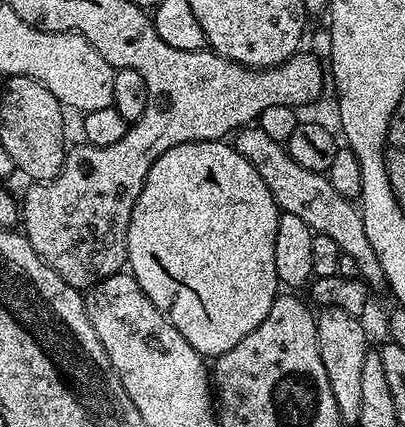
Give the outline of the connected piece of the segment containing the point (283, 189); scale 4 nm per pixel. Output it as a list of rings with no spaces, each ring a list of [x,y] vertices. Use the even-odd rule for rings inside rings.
[[[257,124],[238,129],[233,138],[233,146],[257,170],[257,174],[261,175],[261,180],[273,194],[280,211],[296,215],[311,228],[312,233],[328,234],[344,255],[356,259],[360,279],[372,293],[385,292],[388,289],[385,270],[381,267],[376,250],[369,246],[369,237],[365,233],[360,209],[352,201],[338,194],[324,173],[305,170],[303,166],[298,166],[288,154],[286,147],[277,143]]]

